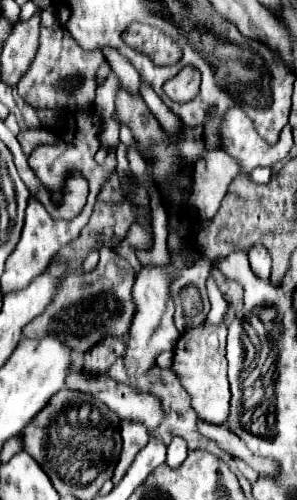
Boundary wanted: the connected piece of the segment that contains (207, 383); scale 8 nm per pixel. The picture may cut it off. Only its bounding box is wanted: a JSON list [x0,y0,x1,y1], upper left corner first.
[173,323,229,425]

